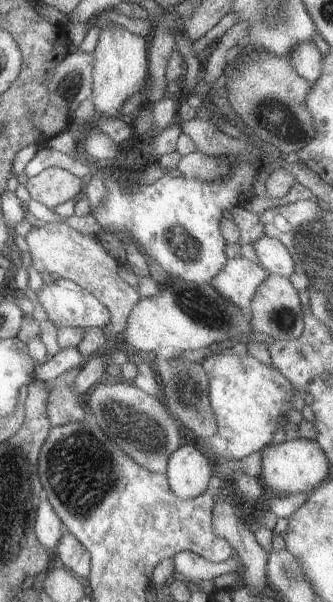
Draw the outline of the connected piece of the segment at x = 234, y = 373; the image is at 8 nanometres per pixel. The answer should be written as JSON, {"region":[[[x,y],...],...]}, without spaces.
{"region":[[[242,348],[232,351],[215,352],[201,362],[208,378],[208,399],[210,408],[217,419],[217,432],[201,443],[207,448],[213,458],[231,457],[240,459],[250,454],[260,452],[264,446],[271,445],[273,435],[281,426],[288,423],[287,414],[293,409],[293,383],[280,371],[270,364],[264,363],[258,356],[254,356]]]}

